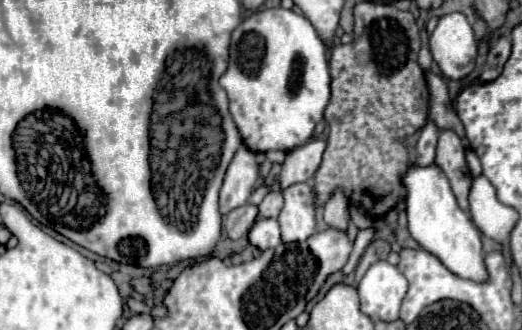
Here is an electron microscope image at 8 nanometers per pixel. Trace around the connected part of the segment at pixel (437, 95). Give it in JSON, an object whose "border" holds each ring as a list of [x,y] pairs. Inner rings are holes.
{"border":[[[425,73],[427,75],[427,85],[429,85],[429,119],[437,123],[439,129],[451,129],[459,137],[465,137],[463,125],[455,111],[451,111],[451,99],[449,99],[449,89],[443,77],[437,73]]]}

